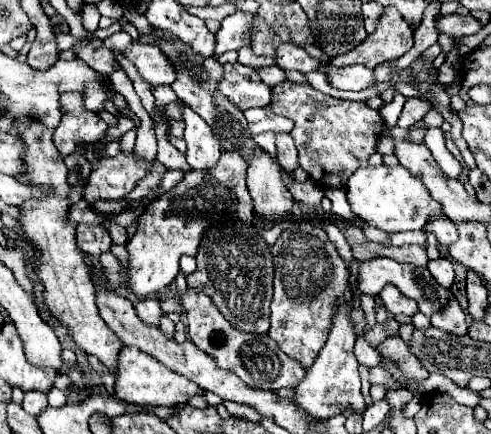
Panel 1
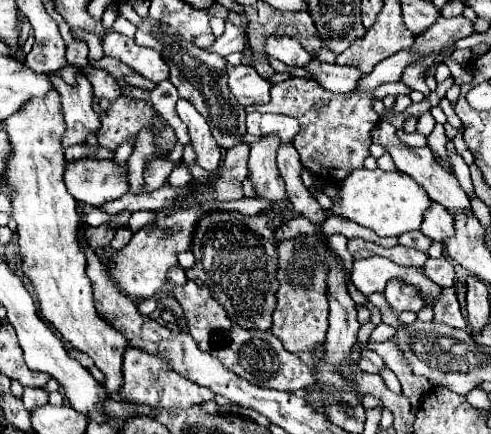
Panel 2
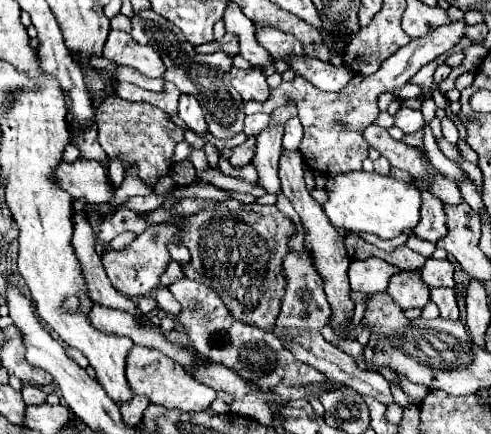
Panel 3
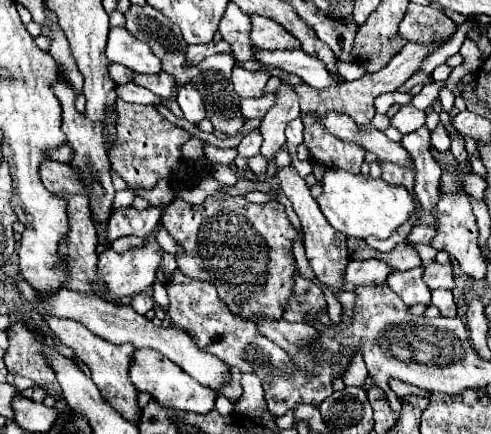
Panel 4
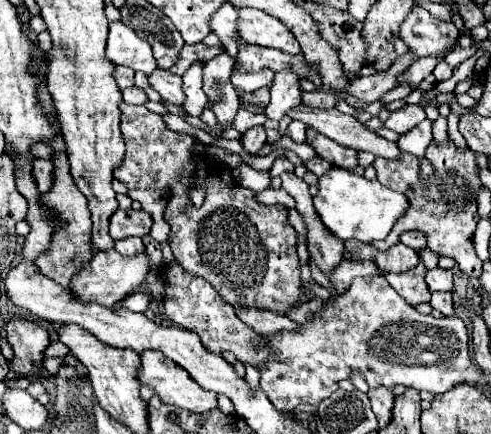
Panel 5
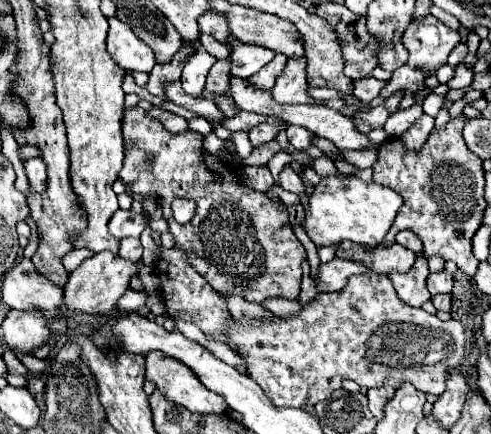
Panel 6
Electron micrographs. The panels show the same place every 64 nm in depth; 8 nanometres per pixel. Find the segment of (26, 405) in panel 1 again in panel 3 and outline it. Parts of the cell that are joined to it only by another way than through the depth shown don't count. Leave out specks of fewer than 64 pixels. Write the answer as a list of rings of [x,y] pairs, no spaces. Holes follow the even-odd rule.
[[[24,386],[22,388],[22,398],[26,404],[44,404],[46,402],[46,392],[42,392],[38,386]]]

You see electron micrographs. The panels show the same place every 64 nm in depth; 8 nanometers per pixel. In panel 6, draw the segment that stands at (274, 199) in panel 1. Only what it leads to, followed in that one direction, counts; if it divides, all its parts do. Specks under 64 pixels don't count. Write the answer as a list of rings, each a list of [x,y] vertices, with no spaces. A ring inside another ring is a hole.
[[[290,58],[284,74],[276,80],[276,86],[272,88],[272,94],[276,102],[280,104],[316,104],[314,98],[308,96],[306,92],[308,82],[306,82],[306,64],[304,58]]]

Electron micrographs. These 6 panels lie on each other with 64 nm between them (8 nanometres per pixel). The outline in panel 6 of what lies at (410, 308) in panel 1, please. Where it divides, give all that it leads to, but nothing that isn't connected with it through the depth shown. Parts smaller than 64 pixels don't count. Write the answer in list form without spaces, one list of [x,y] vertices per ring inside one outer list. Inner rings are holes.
[[[420,254],[420,256],[416,256],[416,262],[408,272],[404,272],[404,274],[390,272],[388,276],[390,276],[400,300],[404,300],[410,306],[422,306],[424,302],[430,300],[430,292],[426,290],[428,274],[430,274],[428,262]]]

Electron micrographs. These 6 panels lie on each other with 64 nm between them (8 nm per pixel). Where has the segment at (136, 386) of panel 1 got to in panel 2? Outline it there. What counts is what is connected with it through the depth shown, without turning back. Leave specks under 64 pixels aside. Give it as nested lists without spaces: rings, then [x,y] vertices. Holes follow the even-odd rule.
[[[128,348],[124,354],[124,386],[120,394],[130,402],[158,406],[158,408],[192,408],[200,406],[208,400],[214,400],[214,392],[198,386],[196,382],[180,376],[174,368],[164,360],[164,356],[148,354],[142,348]]]

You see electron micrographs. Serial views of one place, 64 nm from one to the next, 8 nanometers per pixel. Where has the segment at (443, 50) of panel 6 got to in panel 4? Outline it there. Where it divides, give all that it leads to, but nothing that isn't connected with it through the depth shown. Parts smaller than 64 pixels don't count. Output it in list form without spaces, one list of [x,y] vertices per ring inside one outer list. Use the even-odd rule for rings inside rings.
[[[410,2],[408,12],[400,22],[400,36],[418,44],[434,44],[436,40],[446,42],[454,32],[456,24],[440,8],[420,6],[414,2]]]

